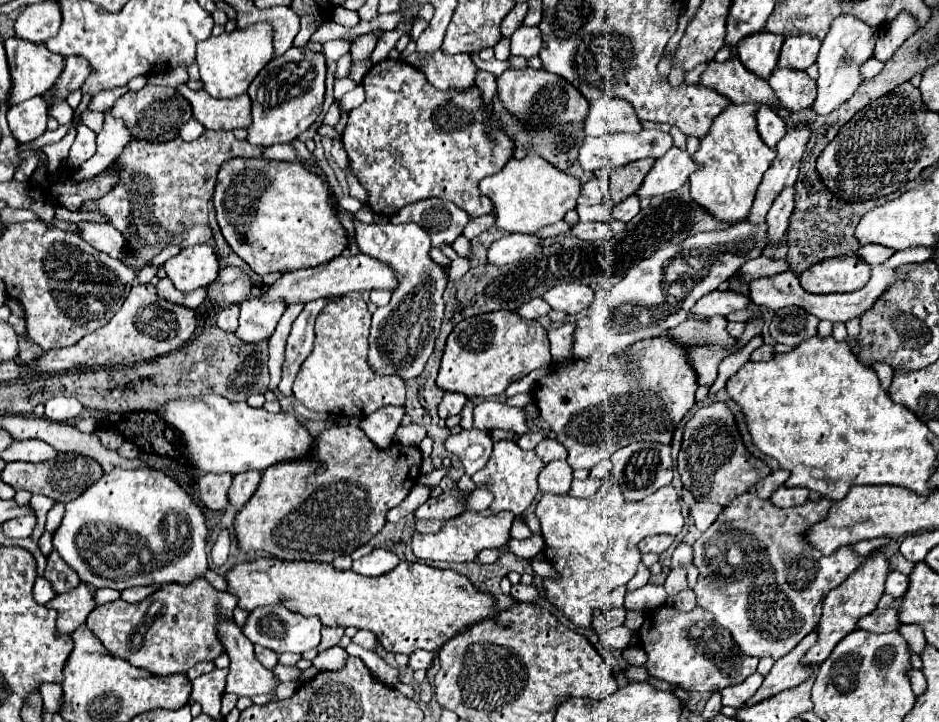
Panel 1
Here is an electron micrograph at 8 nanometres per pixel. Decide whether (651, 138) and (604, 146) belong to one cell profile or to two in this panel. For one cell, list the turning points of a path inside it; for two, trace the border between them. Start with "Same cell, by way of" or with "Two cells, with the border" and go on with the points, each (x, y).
Same cell, by way of (624, 147)

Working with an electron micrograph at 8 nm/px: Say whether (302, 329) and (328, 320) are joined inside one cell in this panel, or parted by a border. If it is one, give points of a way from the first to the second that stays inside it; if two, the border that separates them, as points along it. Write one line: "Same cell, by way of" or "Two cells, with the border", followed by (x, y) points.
Two cells, with the border (293, 397), (292, 386), (295, 377), (314, 347), (314, 328), (317, 317), (325, 308), (325, 305), (331, 301)

